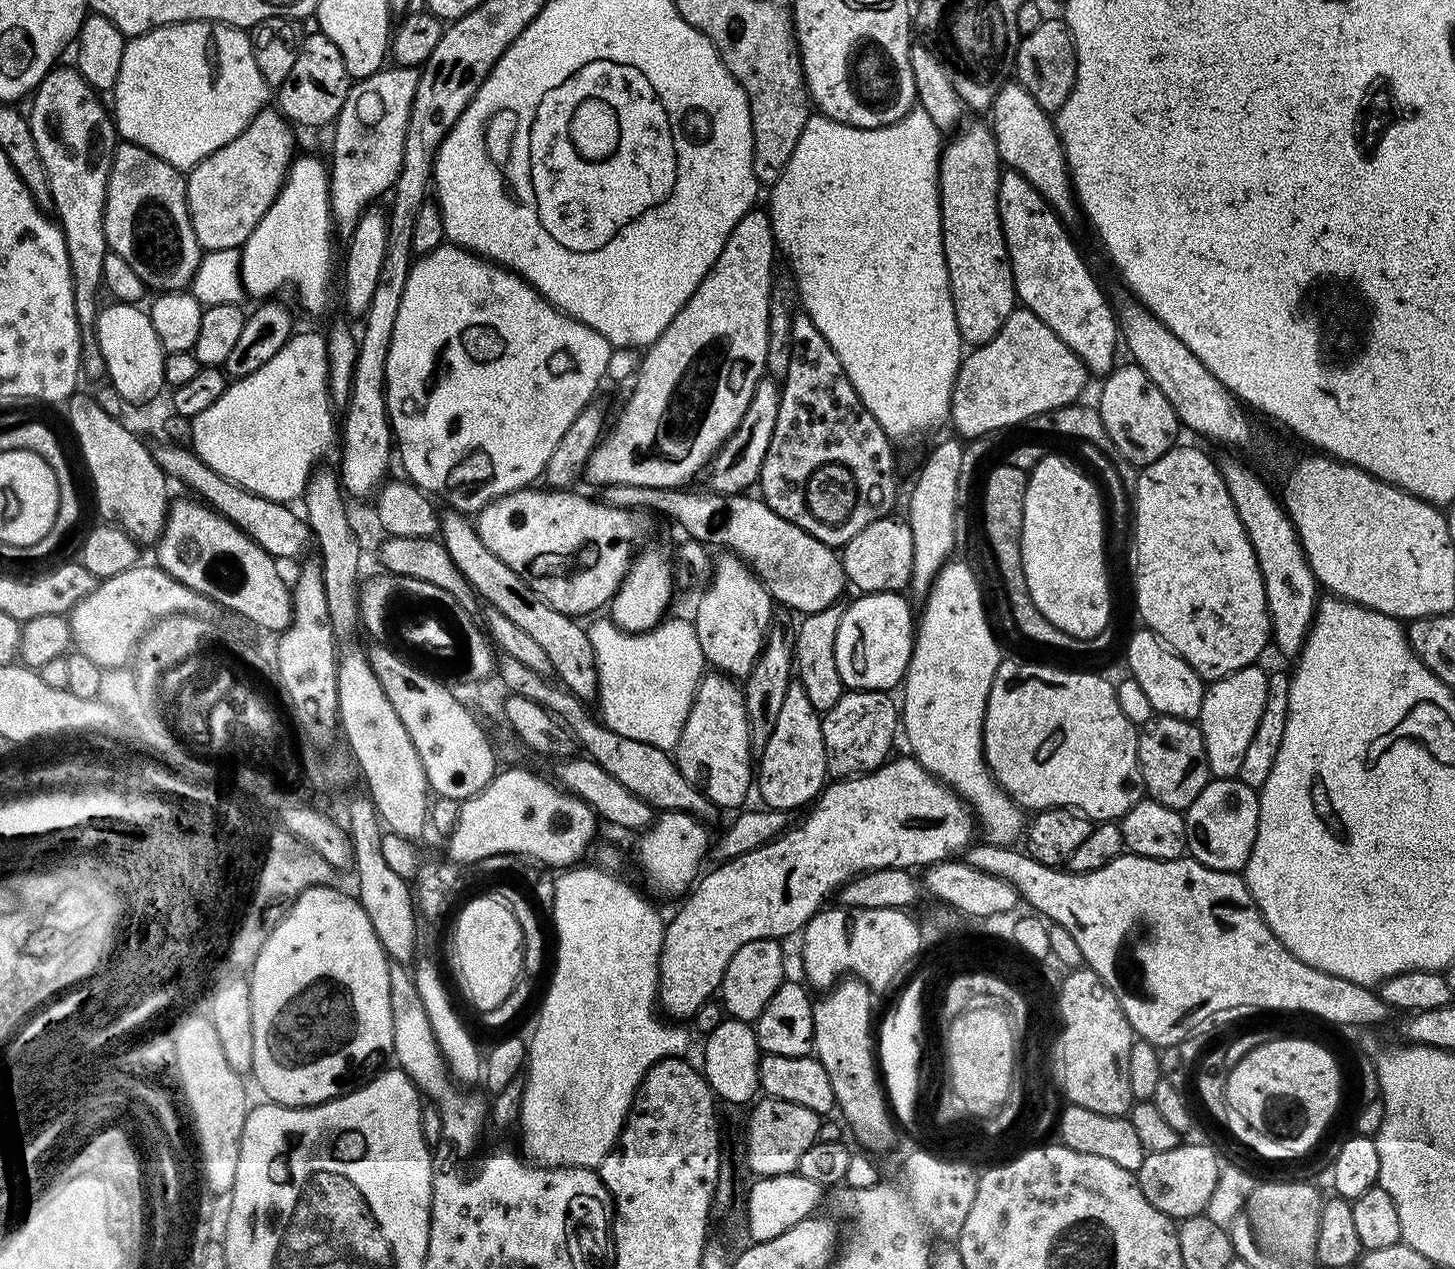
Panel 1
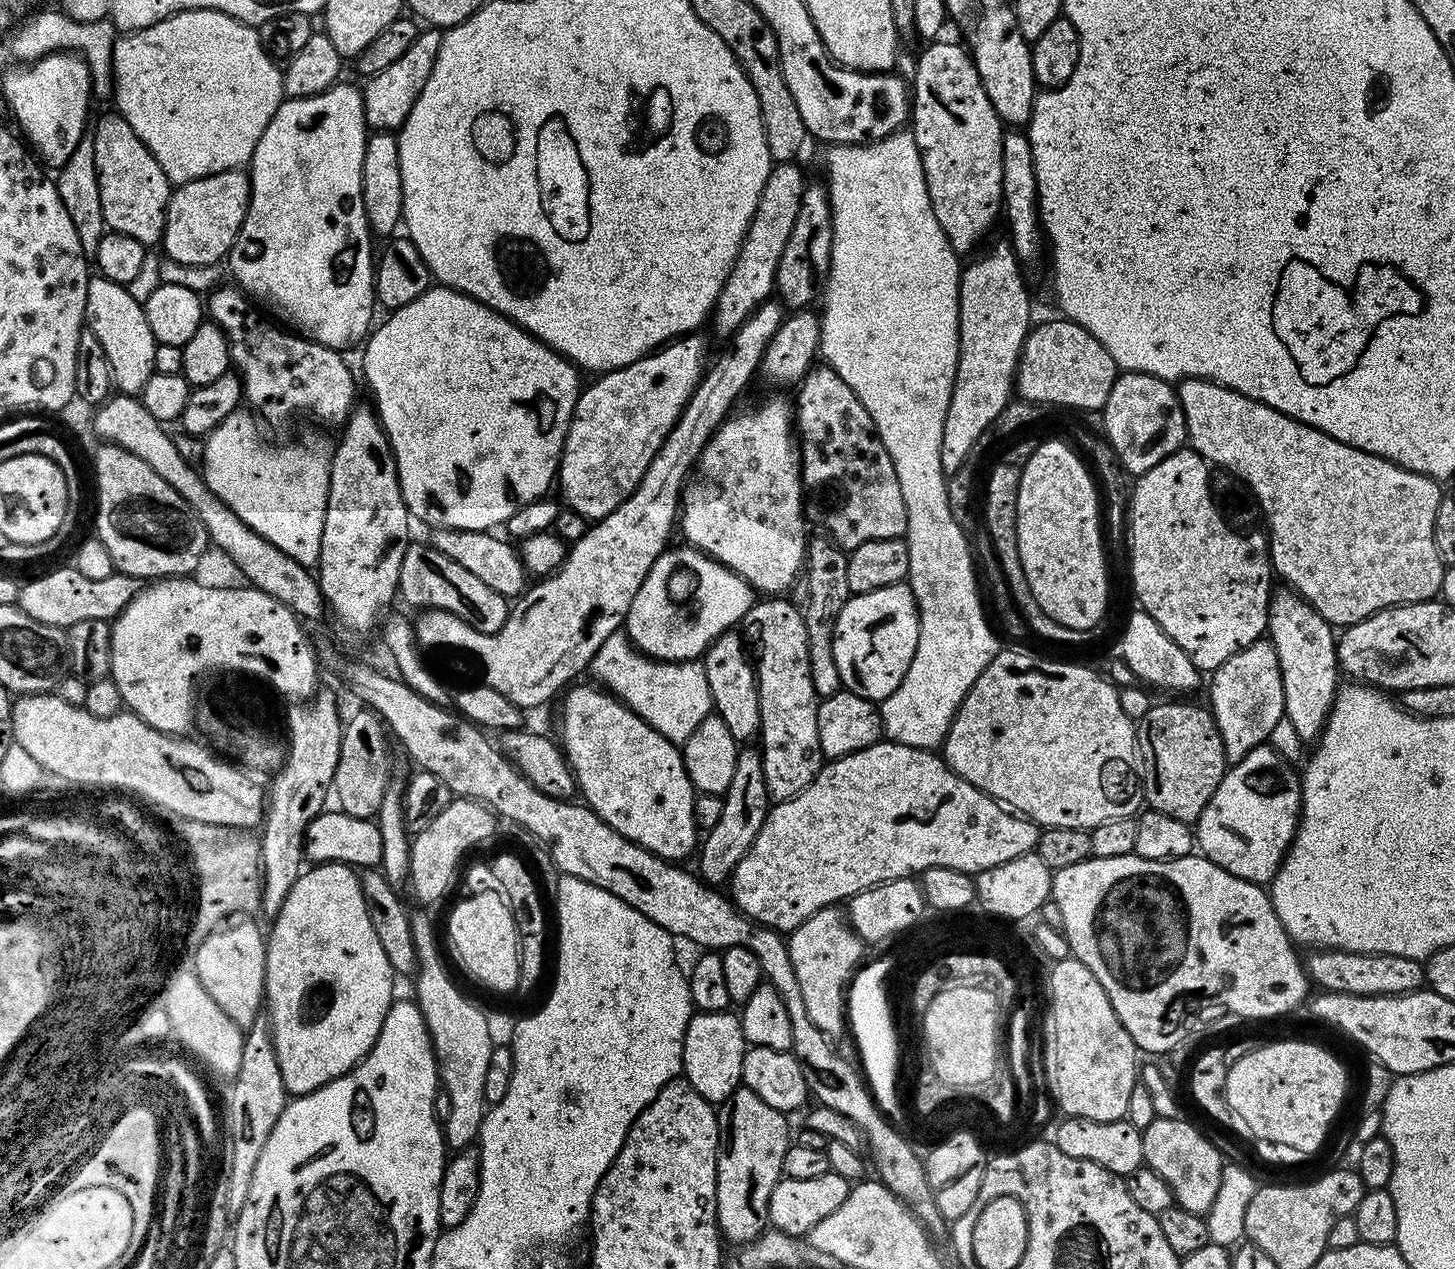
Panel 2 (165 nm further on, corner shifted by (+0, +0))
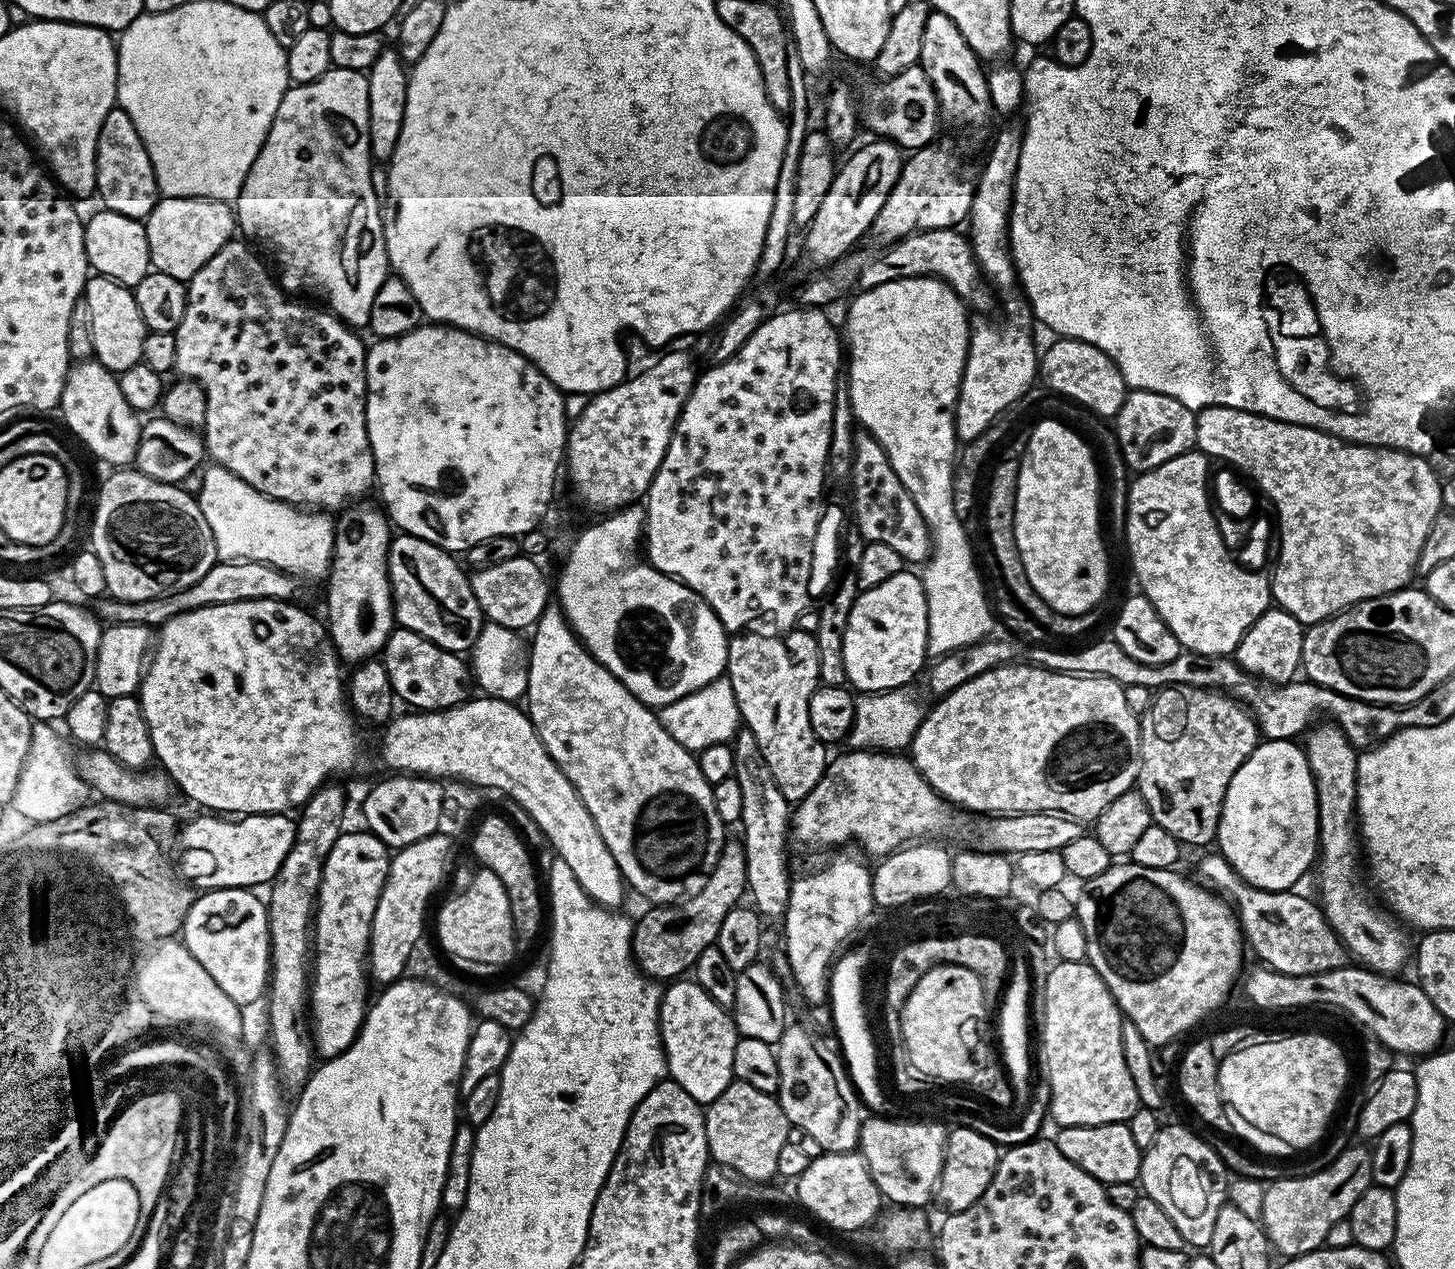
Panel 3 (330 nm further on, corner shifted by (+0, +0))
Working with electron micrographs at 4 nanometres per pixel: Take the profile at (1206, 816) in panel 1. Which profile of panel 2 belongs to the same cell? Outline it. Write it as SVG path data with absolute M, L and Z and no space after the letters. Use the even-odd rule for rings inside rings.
M1271 746L1250 750L1242 762L1231 765L1225 771L1222 782L1218 782L1218 790L1214 790L1210 802L1206 802L1202 814L1194 821L1194 840L1202 855L1246 882L1271 885L1296 837L1296 826L1300 822L1300 776L1294 769Z

